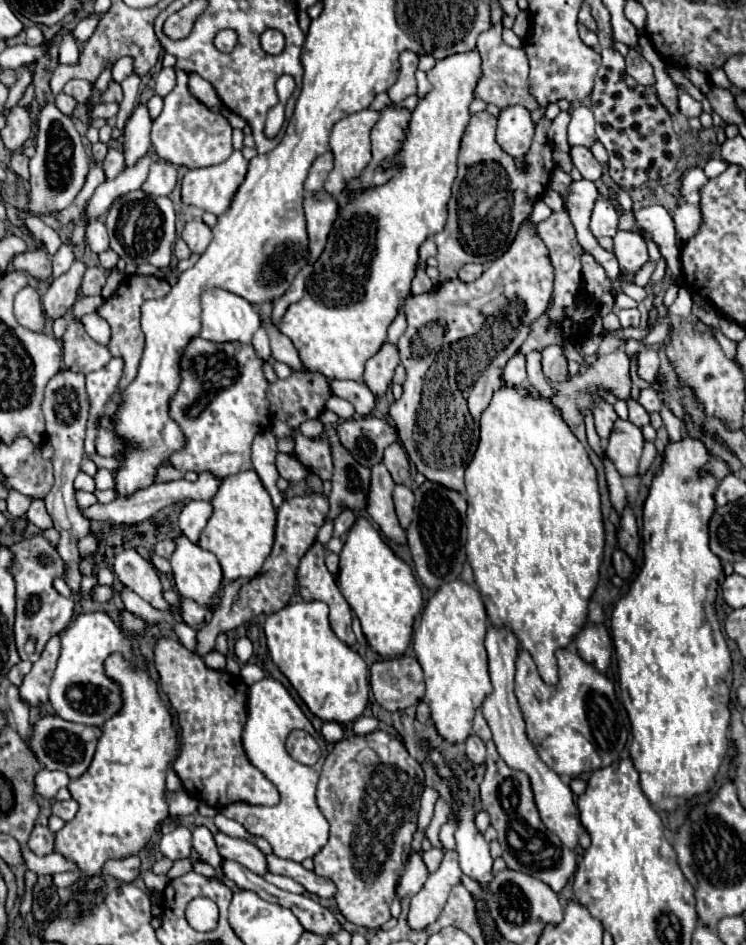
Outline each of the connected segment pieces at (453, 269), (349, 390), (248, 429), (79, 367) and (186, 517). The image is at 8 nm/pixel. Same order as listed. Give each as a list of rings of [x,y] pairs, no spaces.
[[[476,113],[470,117],[470,123],[464,131],[462,143],[460,143],[460,153],[458,153],[458,175],[456,181],[452,185],[452,197],[448,203],[448,221],[444,231],[436,233],[436,259],[438,259],[438,271],[440,277],[438,281],[446,281],[446,279],[454,279],[458,277],[458,271],[462,265],[466,263],[486,263],[486,261],[494,261],[496,257],[504,255],[510,247],[510,243],[514,241],[520,225],[524,219],[530,217],[532,207],[528,203],[528,199],[536,199],[540,197],[550,181],[550,175],[554,171],[554,159],[552,159],[552,147],[548,143],[546,131],[550,129],[550,121],[546,117],[542,117],[536,125],[536,139],[530,147],[530,169],[526,169],[526,173],[518,171],[514,161],[510,159],[510,155],[506,155],[500,145],[496,143],[494,135],[496,135],[496,119],[488,113]]]
[[[328,379],[330,393],[336,397],[342,397],[350,401],[356,409],[358,415],[368,415],[370,409],[374,407],[374,395],[370,389],[360,383],[360,381],[338,381],[338,379]]]
[[[192,337],[180,357],[180,387],[168,403],[170,417],[182,429],[186,443],[170,455],[170,463],[186,471],[214,471],[218,477],[228,477],[252,469],[250,445],[252,439],[270,425],[266,403],[268,381],[260,359],[252,345],[228,341],[214,343],[202,337]]]
[[[70,312],[64,317],[68,321],[68,329],[62,337],[66,369],[84,373],[84,375],[88,375],[90,371],[102,369],[112,359],[108,347],[96,343],[85,331],[81,320],[74,319]]]
[[[188,501],[180,511],[180,529],[182,533],[196,543],[200,531],[206,527],[208,519],[212,515],[212,503],[208,501]]]

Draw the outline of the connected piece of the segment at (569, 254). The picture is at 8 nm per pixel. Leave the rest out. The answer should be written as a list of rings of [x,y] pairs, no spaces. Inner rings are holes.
[[[564,211],[560,213],[552,213],[546,221],[538,223],[538,235],[542,237],[542,241],[546,243],[546,247],[550,249],[550,259],[552,259],[552,265],[556,269],[556,279],[554,279],[554,293],[552,293],[552,307],[532,323],[532,333],[528,335],[526,343],[520,347],[522,353],[530,353],[532,349],[544,349],[546,345],[562,345],[562,341],[568,337],[568,339],[578,339],[582,335],[586,335],[586,331],[574,331],[574,329],[582,329],[584,321],[588,317],[592,317],[596,313],[594,305],[582,309],[582,307],[576,307],[576,293],[582,289],[582,277],[580,277],[580,245],[576,243],[576,233],[574,233],[574,227],[570,223],[570,217]],[[550,321],[554,321],[554,329],[548,329]]]

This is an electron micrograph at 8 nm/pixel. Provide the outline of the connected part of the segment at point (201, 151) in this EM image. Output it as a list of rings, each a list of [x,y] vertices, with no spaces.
[[[176,69],[176,87],[164,97],[164,111],[152,123],[152,147],[154,151],[174,163],[188,169],[210,167],[226,161],[232,155],[232,127],[220,113],[212,113],[188,91],[188,73]]]

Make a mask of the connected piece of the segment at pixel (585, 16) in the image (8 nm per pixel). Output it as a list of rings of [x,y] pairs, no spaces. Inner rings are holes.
[[[584,1],[582,3],[582,7],[580,7],[580,15],[578,15],[578,21],[580,23],[584,23],[590,31],[594,31],[594,33],[598,33],[598,25],[596,25],[596,19],[592,17],[592,13],[590,13],[592,9],[590,9],[590,3],[588,1]]]

